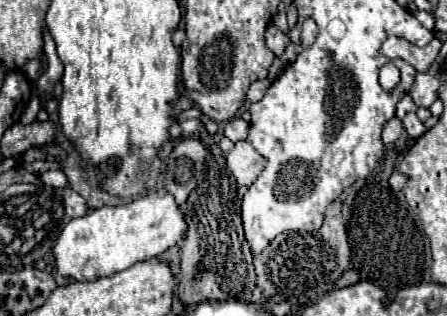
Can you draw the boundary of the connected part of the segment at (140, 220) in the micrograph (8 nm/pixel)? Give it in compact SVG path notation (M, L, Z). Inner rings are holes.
M149 193L133 199L127 205L93 209L83 217L71 219L61 231L53 255L59 275L73 277L77 281L93 281L99 277L111 277L129 269L139 261L149 261L177 245L187 233L185 217L171 193Z

